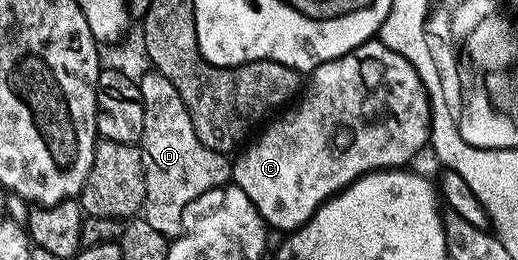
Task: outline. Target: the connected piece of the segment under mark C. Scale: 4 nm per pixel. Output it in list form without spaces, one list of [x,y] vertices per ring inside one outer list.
[[[380,38],[371,39],[366,44],[361,44],[355,50],[351,50],[334,60],[323,62],[319,67],[314,68],[307,80],[307,90],[302,91],[296,103],[286,107],[280,113],[280,116],[281,120],[270,119],[260,129],[260,132],[262,131],[261,137],[246,150],[245,160],[234,159],[232,161],[231,180],[232,183],[238,184],[241,187],[243,194],[247,194],[247,198],[251,198],[251,202],[257,207],[263,219],[265,219],[266,225],[270,229],[278,228],[281,234],[288,234],[294,232],[296,228],[303,227],[320,210],[326,200],[336,196],[348,184],[355,183],[358,178],[367,175],[368,172],[380,172],[382,168],[405,168],[408,165],[408,160],[415,159],[417,151],[429,144],[429,138],[425,135],[425,129],[427,129],[425,98],[422,96],[421,86],[417,82],[417,77],[413,74],[413,68],[409,68],[409,62],[406,59],[402,59],[401,55],[395,55],[395,50],[383,46]]]

